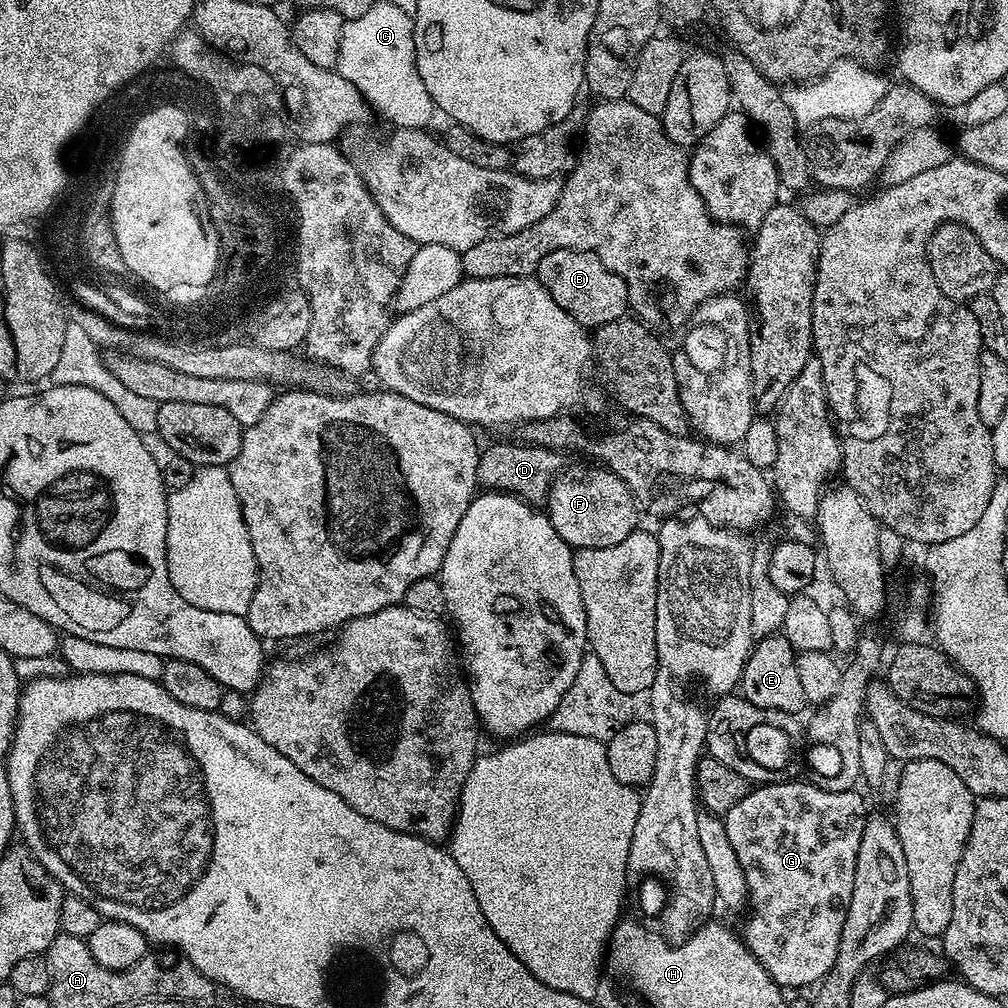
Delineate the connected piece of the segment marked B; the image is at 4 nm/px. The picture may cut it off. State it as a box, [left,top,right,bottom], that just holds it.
[535,250,628,330]

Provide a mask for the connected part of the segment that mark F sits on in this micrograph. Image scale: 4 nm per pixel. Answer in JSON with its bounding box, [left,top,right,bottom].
[546,466,638,550]

